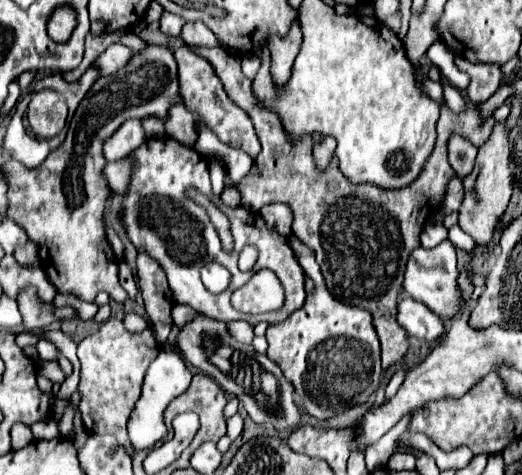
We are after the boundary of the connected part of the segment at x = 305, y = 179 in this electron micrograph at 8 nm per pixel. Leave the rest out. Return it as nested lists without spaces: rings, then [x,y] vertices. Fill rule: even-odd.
[[[190,46],[196,54],[200,54],[200,56],[204,56],[210,64],[212,64],[212,68],[214,68],[214,72],[216,74],[220,74],[220,80],[222,80],[222,84],[224,84],[224,90],[228,92],[228,98],[230,100],[234,100],[240,108],[246,108],[246,112],[250,114],[250,118],[252,118],[252,122],[256,122],[256,134],[258,134],[258,138],[260,138],[260,142],[262,142],[262,152],[258,154],[258,158],[254,160],[254,166],[252,166],[252,170],[240,180],[240,182],[232,182],[232,178],[228,176],[228,172],[226,172],[226,176],[224,176],[224,180],[226,180],[226,186],[232,186],[232,188],[236,188],[238,192],[240,192],[240,196],[242,196],[242,206],[244,208],[248,208],[248,210],[260,210],[262,206],[266,206],[266,204],[270,204],[270,202],[284,202],[284,204],[288,204],[292,210],[294,210],[294,224],[292,224],[292,232],[296,232],[302,240],[304,240],[304,244],[308,244],[310,248],[314,248],[314,252],[316,252],[316,262],[318,262],[318,266],[320,266],[320,270],[322,270],[322,276],[324,276],[324,280],[326,280],[326,288],[330,290],[330,294],[336,298],[336,300],[340,300],[340,302],[348,302],[348,304],[354,304],[354,306],[358,306],[358,308],[364,308],[364,310],[368,310],[370,314],[372,314],[372,324],[374,324],[374,330],[376,330],[376,334],[378,334],[378,340],[380,340],[380,348],[382,348],[382,368],[384,370],[388,370],[392,364],[396,364],[396,362],[400,362],[402,360],[402,356],[406,354],[406,350],[408,350],[408,336],[406,336],[406,332],[404,332],[404,328],[398,324],[398,320],[396,320],[396,308],[398,308],[398,294],[402,292],[402,280],[404,280],[404,268],[406,268],[406,262],[408,262],[408,256],[410,256],[410,244],[414,244],[414,242],[418,242],[418,226],[424,226],[426,224],[426,220],[428,220],[428,216],[430,216],[430,212],[432,214],[436,214],[438,212],[438,208],[440,208],[440,204],[442,204],[442,200],[444,200],[444,192],[446,192],[446,184],[450,182],[450,178],[454,176],[454,170],[448,162],[447,156],[447,143],[452,136],[452,134],[460,134],[460,136],[464,136],[468,138],[476,147],[480,147],[483,145],[486,140],[488,140],[488,136],[490,136],[490,132],[492,132],[492,126],[496,124],[496,120],[494,118],[482,118],[482,114],[480,114],[480,110],[478,110],[478,106],[474,106],[472,104],[472,108],[468,110],[468,112],[464,112],[462,116],[454,116],[446,106],[440,110],[440,120],[438,120],[438,138],[436,138],[436,146],[432,151],[432,154],[429,156],[425,163],[424,172],[420,172],[420,176],[412,182],[412,184],[408,184],[408,188],[398,188],[398,190],[384,190],[384,188],[376,188],[374,184],[352,184],[342,172],[340,172],[340,168],[338,168],[338,158],[336,158],[336,154],[334,154],[334,158],[330,160],[330,164],[328,164],[328,168],[326,170],[320,170],[318,166],[316,166],[316,162],[314,162],[314,156],[312,156],[312,148],[314,148],[314,144],[316,142],[322,142],[322,138],[324,136],[320,136],[320,134],[316,134],[316,136],[304,136],[304,138],[298,138],[298,142],[296,140],[292,140],[286,132],[284,132],[284,126],[282,126],[282,122],[280,122],[280,116],[276,116],[276,112],[270,112],[256,96],[254,96],[254,92],[252,92],[252,82],[244,76],[243,72],[240,72],[240,60],[230,52],[230,50],[226,50],[226,48],[222,48],[222,46],[218,46],[218,48],[202,48],[202,46]],[[314,212],[322,212],[322,218],[314,218],[312,214]],[[326,224],[326,248],[324,248],[324,236],[322,236],[322,226]]]

